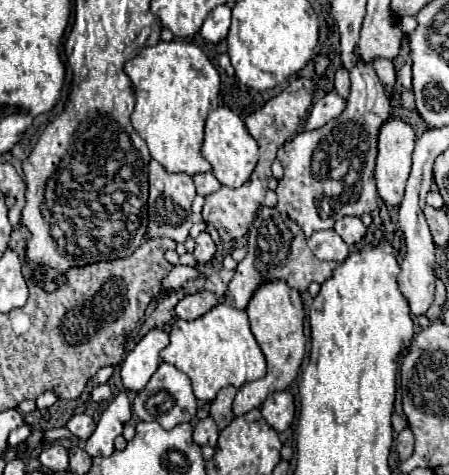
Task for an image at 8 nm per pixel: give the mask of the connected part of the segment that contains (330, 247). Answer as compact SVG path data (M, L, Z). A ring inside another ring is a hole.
M319 230L309 238L309 248L319 260L343 262L349 254L349 246L335 230Z

